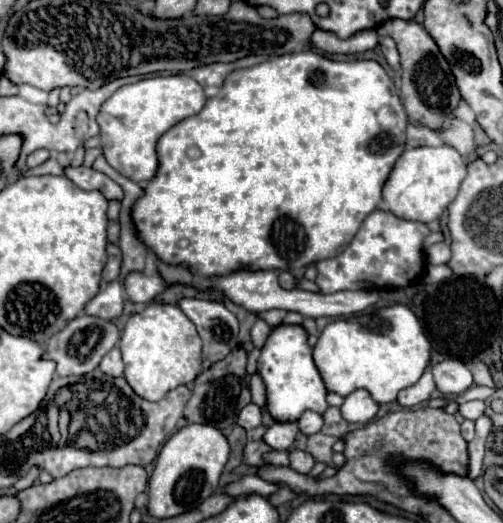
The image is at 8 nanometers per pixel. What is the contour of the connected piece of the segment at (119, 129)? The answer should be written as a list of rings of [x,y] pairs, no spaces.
[[[154,76],[118,88],[100,108],[98,126],[106,162],[132,182],[148,182],[158,168],[156,142],[174,124],[198,114],[206,102],[202,86],[186,76]]]

